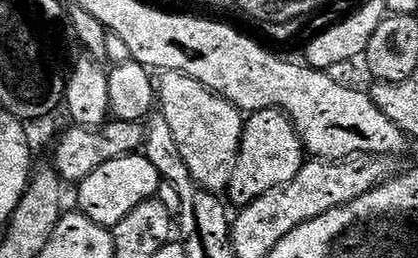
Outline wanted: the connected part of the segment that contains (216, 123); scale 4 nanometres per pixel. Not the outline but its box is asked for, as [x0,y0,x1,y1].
[157,72,244,193]

